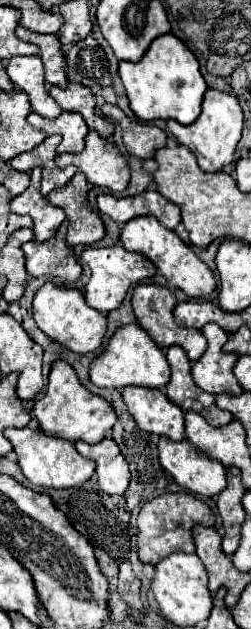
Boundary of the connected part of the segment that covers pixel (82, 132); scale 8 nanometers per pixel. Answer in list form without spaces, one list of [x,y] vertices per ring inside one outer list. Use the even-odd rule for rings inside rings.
[[[64,111],[56,119],[46,119],[42,115],[30,113],[28,123],[36,129],[46,131],[46,135],[60,133],[62,143],[58,145],[58,153],[80,153],[80,149],[84,149],[84,139],[88,135],[88,125],[84,123],[80,113]]]

